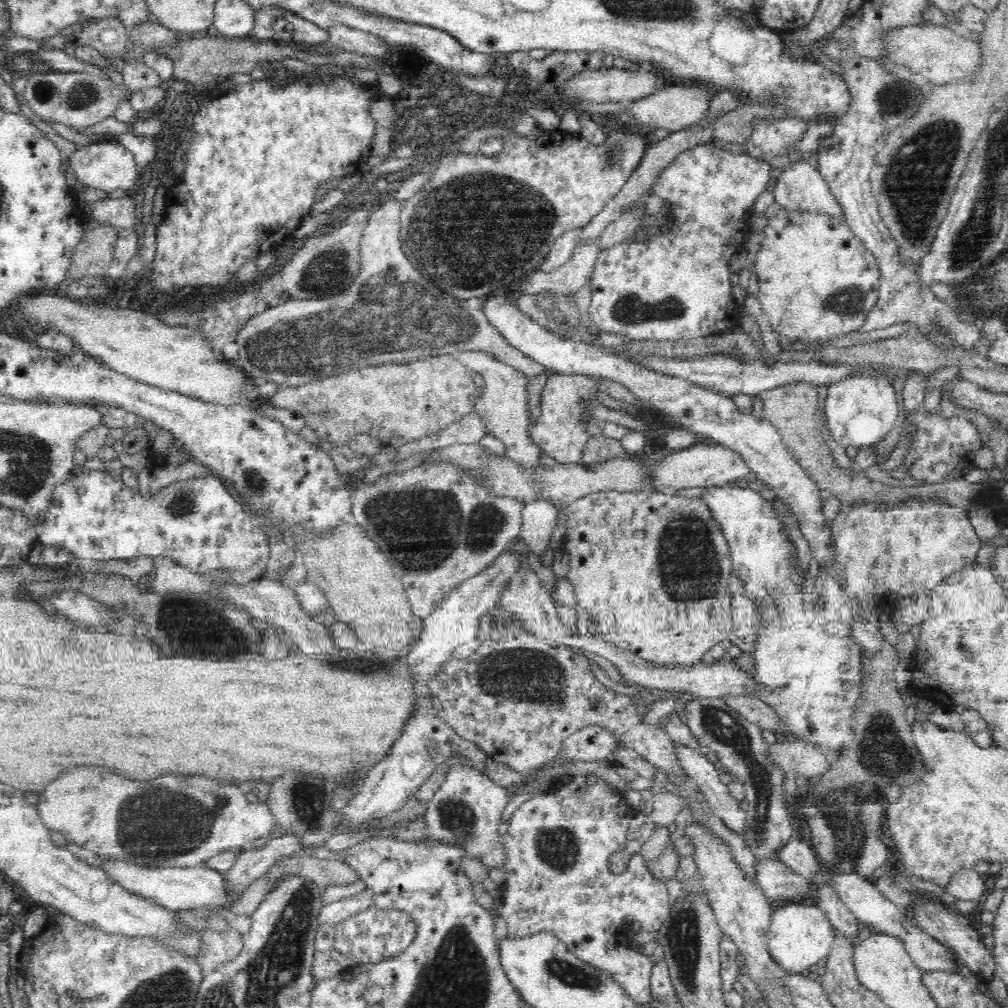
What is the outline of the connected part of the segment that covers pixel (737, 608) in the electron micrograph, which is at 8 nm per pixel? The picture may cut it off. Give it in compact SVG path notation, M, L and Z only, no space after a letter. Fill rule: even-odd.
M744 595L733 596L732 617L733 627L728 639L742 652L752 652L760 621L760 613L757 612L754 600Z

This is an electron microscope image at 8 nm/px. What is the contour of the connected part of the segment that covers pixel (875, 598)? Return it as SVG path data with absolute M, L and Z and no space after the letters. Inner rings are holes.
M911 499L909 502L906 502L906 505L896 506L896 508L892 508L892 510L875 510L873 504L868 504L868 506L863 506L863 504L862 506L842 506L840 512L831 522L831 529L834 541L836 541L837 545L839 564L832 569L820 571L815 584L816 591L818 591L820 595L823 596L823 599L826 600L823 618L828 623L828 631L832 631L832 633L836 633L836 635L842 635L845 637L852 636L849 626L854 620L854 616L858 616L858 614L867 615L867 620L878 625L878 628L880 628L884 622L888 624L906 623L910 626L922 624L928 617L930 591L933 588L938 587L938 584L943 582L947 576L950 576L950 574L975 563L978 552L982 546L981 539L970 523L967 509L964 509L963 507L953 507L940 502L937 504L932 500L921 501L918 499ZM842 582L846 582L846 588L841 588Z

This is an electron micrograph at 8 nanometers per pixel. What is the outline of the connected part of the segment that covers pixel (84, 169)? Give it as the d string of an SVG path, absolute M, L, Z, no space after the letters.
M92 143L88 146L77 148L68 156L64 170L70 180L77 187L91 186L103 190L110 195L122 194L128 190L140 188L140 170L132 152L118 143Z

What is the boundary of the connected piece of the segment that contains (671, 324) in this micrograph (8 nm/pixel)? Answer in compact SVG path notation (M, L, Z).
M712 142L680 152L651 187L651 194L674 205L670 219L676 226L647 235L642 240L630 236L622 244L600 250L591 280L594 289L589 310L592 324L604 332L630 337L634 342L677 342L720 335L730 330L730 318L726 318L726 314L732 314L735 302L730 286L730 258L742 245L750 226L742 220L744 213L762 192L768 190L770 180L772 166L748 153L734 154Z

